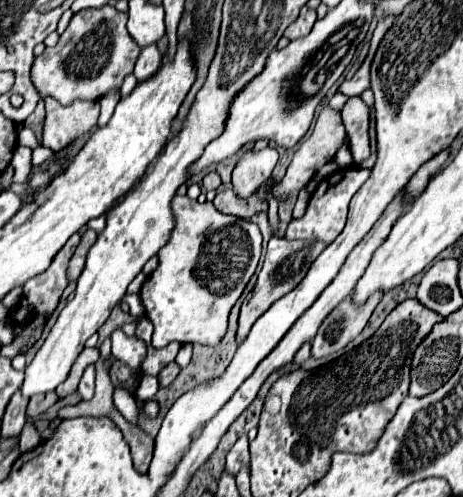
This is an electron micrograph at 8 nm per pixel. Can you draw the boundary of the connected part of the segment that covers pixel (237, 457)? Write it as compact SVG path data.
M240 435L238 441L234 443L234 447L230 449L228 457L226 457L226 469L236 475L244 465L250 465L250 453L248 453L248 435Z

